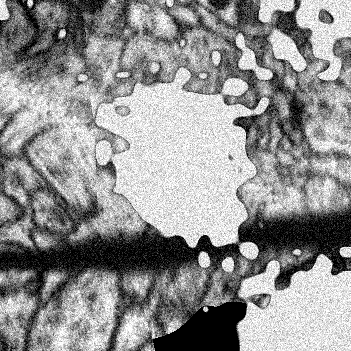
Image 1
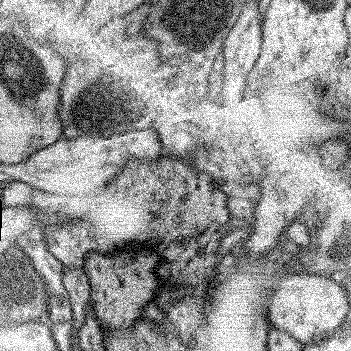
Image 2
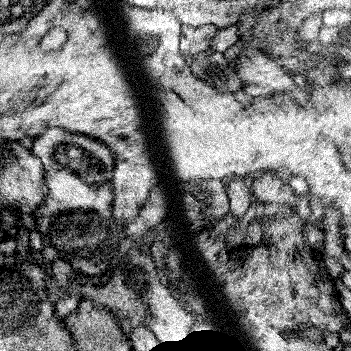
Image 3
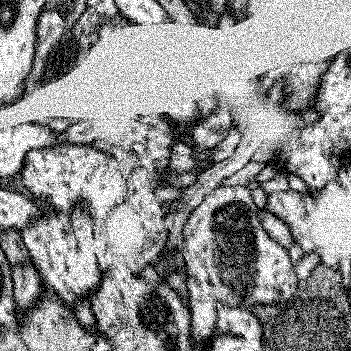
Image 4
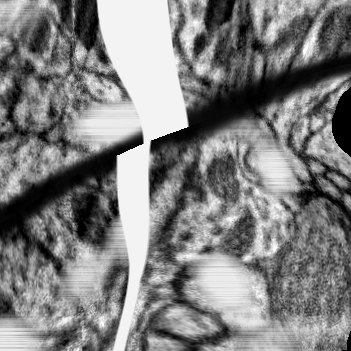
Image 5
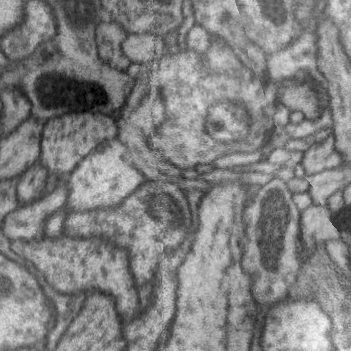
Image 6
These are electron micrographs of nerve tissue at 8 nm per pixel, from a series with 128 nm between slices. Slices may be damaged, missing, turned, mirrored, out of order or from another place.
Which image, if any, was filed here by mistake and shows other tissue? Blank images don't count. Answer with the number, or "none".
3

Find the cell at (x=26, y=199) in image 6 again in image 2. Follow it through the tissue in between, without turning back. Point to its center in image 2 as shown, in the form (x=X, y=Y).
(x=77, y=283)

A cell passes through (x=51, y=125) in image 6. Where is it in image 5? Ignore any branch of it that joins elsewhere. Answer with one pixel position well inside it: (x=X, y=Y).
(x=6, y=172)

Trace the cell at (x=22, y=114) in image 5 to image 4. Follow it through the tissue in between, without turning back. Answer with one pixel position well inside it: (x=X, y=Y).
(x=87, y=131)

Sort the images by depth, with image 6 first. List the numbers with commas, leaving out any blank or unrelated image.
6, 1, 5, 4, 2

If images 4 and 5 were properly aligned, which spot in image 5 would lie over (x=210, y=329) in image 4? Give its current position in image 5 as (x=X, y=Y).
(x=173, y=252)

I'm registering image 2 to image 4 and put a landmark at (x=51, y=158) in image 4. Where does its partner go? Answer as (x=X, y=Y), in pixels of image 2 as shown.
(x=129, y=157)

